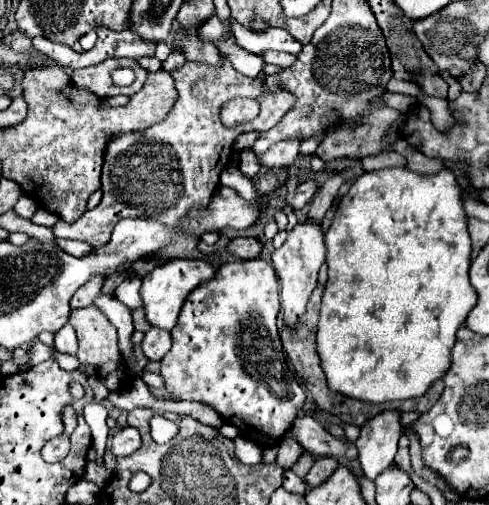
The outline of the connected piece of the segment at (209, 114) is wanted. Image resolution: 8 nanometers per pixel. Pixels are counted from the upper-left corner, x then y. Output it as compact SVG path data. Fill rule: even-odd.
M226 57L220 59L220 67L188 61L170 71L178 91L178 101L174 103L170 115L148 129L110 137L104 149L102 201L72 225L58 221L54 229L56 237L86 241L92 247L100 247L108 243L110 229L114 229L114 225L124 217L136 217L136 213L156 213L170 227L176 227L176 223L180 223L192 207L204 207L214 187L218 187L220 173L230 164L236 135L246 131L246 127L258 127L258 131L272 129L296 103L296 97L290 91L266 95L264 79L244 77ZM234 97L258 99L260 115L238 127L224 127L220 123L220 107Z

